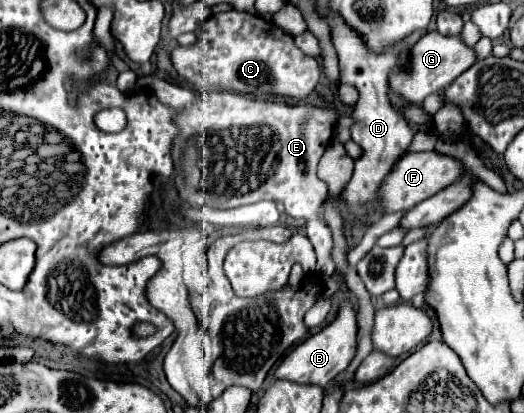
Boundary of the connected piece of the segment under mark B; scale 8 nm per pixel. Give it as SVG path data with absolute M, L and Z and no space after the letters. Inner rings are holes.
M345 302L339 308L337 318L327 328L309 336L305 342L295 346L283 358L283 362L275 370L275 378L297 382L297 384L315 384L325 388L339 372L343 372L349 366L349 362L355 356L355 348L357 348L357 318L355 316L357 316L355 308L349 302Z

